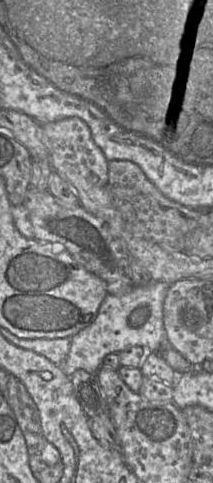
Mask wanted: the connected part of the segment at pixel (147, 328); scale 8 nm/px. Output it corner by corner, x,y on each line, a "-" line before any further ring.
151,281
118,295
108,294
100,305
95,319
71,337
69,353
59,365
64,374
71,376
79,369
95,374
107,355
119,353
130,347
141,346
151,352
171,347
163,322
163,304
169,286
167,282

